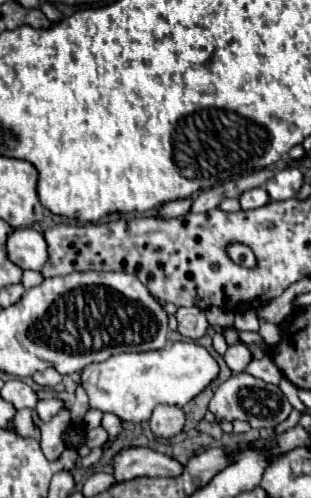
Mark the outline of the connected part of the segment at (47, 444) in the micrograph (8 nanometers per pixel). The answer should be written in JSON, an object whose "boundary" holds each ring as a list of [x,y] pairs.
{"boundary":[[[62,409],[49,422],[41,421],[34,415],[35,423],[39,425],[41,438],[40,446],[48,460],[55,460],[65,450],[65,444],[61,439],[63,429],[70,425],[70,412],[68,409]]]}

